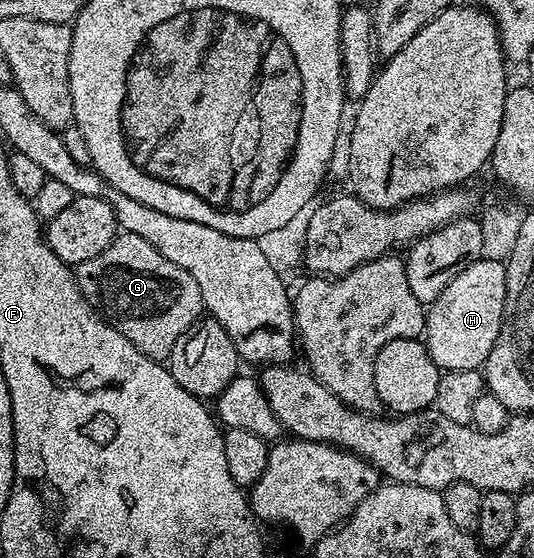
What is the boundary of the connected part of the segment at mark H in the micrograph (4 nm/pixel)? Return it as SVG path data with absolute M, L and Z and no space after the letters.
M483 258L460 270L460 274L444 286L444 294L429 305L426 314L424 343L438 369L447 372L481 369L488 354L492 354L492 346L496 346L505 305L506 265L501 259Z

